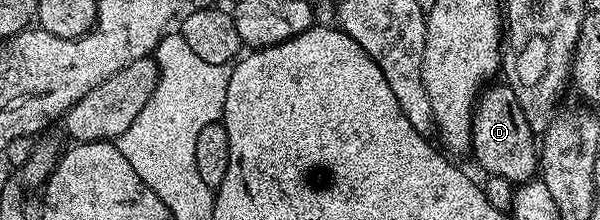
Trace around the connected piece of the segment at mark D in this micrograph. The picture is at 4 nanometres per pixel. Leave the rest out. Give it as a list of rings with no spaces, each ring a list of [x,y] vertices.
[[[496,82],[480,94],[471,122],[470,154],[475,155],[488,176],[503,177],[514,185],[527,183],[540,174],[537,132],[530,127],[520,102],[514,96],[514,89],[506,82]]]

